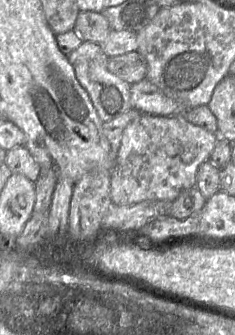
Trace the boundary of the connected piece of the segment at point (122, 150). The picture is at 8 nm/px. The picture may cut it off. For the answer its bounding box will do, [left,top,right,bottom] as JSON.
[110,113,218,205]

